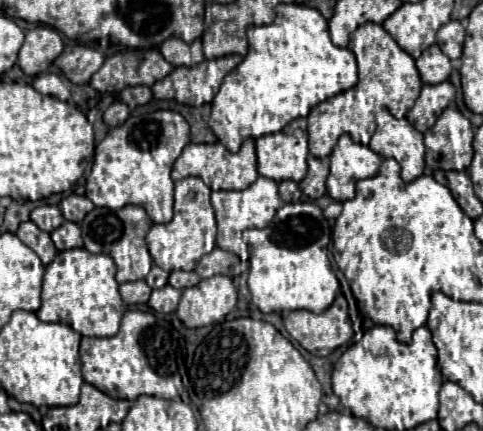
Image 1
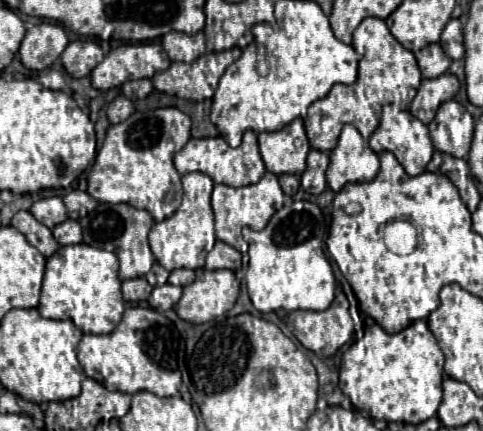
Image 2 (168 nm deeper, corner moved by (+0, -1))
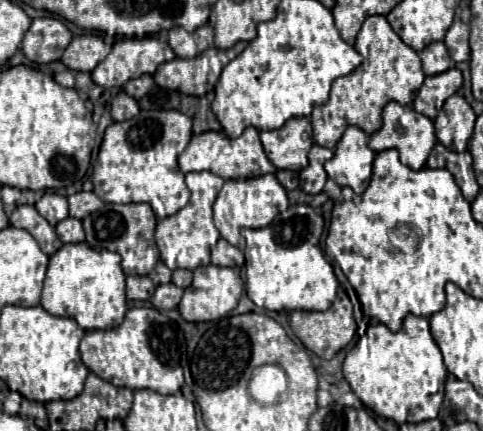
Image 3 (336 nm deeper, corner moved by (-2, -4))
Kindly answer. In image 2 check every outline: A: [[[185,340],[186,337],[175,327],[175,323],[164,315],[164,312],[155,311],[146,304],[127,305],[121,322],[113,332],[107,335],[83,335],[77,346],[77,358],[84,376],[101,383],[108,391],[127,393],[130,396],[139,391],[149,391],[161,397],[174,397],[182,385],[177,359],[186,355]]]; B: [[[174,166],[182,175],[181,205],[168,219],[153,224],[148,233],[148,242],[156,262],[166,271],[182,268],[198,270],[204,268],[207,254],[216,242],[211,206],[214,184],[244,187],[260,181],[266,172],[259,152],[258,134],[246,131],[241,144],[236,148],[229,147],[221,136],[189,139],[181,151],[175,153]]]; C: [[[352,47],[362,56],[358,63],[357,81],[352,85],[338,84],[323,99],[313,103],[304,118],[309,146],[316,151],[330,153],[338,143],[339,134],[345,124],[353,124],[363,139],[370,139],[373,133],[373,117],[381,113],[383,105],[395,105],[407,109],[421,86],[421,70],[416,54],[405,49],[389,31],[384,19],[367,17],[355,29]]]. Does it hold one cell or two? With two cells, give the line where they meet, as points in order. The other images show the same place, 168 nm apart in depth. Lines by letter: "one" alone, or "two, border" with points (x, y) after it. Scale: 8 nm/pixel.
A: one
B: two, border (182, 175), (192, 171), (202, 172), (210, 178), (213, 184)
C: one

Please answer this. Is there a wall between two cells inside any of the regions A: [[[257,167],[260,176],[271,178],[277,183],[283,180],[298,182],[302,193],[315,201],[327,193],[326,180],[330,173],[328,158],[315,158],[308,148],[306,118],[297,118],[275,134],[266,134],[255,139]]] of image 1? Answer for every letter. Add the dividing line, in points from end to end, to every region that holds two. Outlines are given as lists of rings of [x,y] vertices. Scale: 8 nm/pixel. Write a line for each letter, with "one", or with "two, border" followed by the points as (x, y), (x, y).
A: two, border (309, 154), (306, 157), (307, 170), (300, 182)

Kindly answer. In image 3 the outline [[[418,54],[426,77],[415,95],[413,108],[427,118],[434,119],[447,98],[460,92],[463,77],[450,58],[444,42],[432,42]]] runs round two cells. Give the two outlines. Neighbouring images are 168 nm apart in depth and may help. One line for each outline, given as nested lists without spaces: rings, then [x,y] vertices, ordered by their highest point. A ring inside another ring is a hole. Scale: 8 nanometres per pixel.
[[[442,41],[428,44],[418,54],[422,62],[423,73],[426,76],[441,74],[441,72],[445,72],[445,70],[455,66],[454,61],[448,54],[445,43]]]
[[[454,66],[441,74],[426,76],[419,92],[415,95],[415,100],[413,100],[414,110],[427,118],[434,119],[447,98],[460,92],[463,82],[461,74],[461,71]]]

